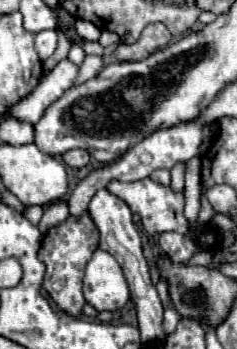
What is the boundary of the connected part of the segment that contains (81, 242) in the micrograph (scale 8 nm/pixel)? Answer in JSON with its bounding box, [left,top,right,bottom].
[39,215,99,315]

